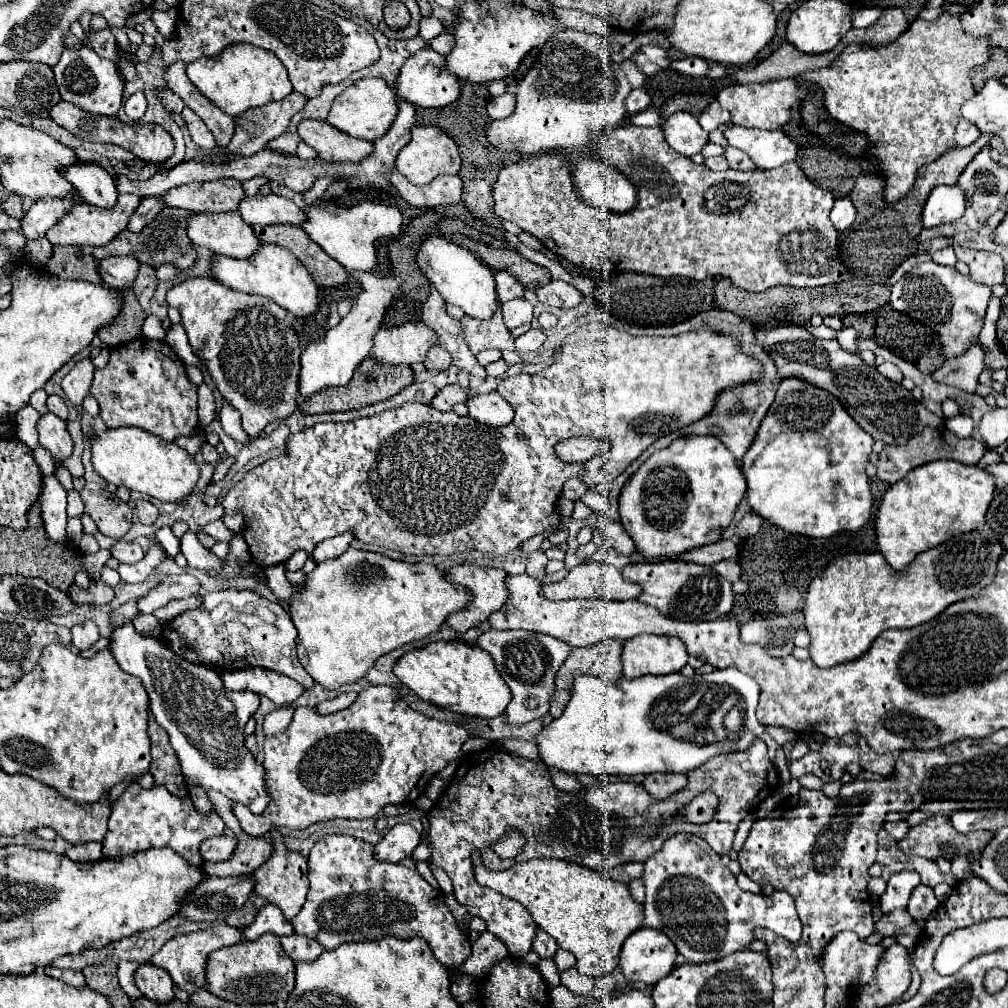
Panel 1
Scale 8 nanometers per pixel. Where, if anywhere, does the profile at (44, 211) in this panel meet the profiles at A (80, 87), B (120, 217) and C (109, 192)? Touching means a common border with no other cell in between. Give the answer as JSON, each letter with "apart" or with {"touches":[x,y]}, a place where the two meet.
{"A":"apart","B":{"touches":[63,215]},"C":{"touches":[80,195]}}

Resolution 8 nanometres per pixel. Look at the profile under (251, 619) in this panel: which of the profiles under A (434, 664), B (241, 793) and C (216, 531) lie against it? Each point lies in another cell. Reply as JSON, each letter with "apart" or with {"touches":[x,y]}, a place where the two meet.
{"A":"apart","B":{"touches":[187,660]},"C":"apart"}

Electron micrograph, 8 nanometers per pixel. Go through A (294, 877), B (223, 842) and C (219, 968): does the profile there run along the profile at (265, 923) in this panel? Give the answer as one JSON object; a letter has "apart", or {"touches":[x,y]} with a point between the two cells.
{"A":{"touches":[280,910]},"B":"apart","C":{"touches":[262,935]}}

